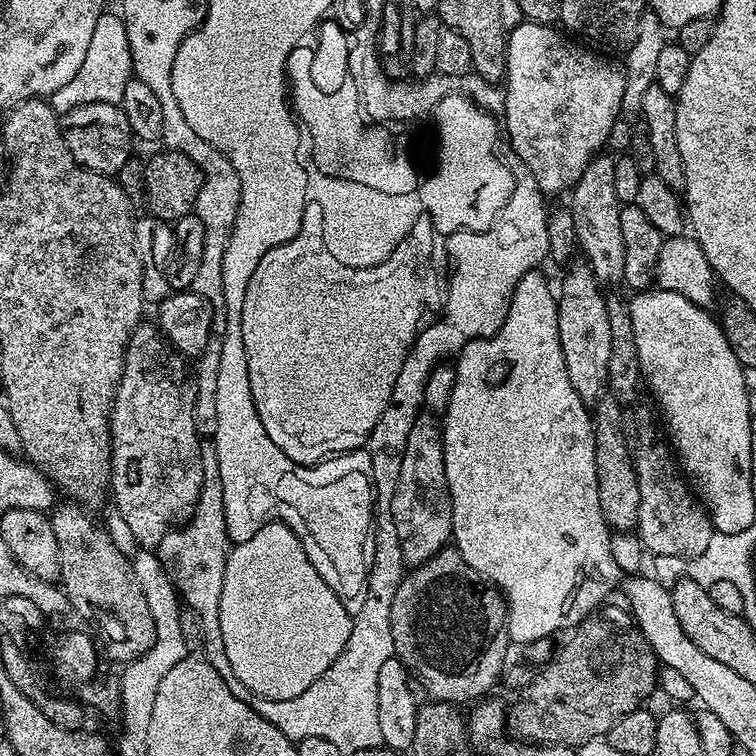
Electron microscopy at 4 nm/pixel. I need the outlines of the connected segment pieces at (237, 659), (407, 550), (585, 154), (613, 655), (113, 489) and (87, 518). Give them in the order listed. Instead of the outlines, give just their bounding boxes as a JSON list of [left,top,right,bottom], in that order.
[[218,518,354,701],[390,410,452,565],[502,22,624,194],[506,614,658,749],[108,322,202,549],[50,503,154,666]]

